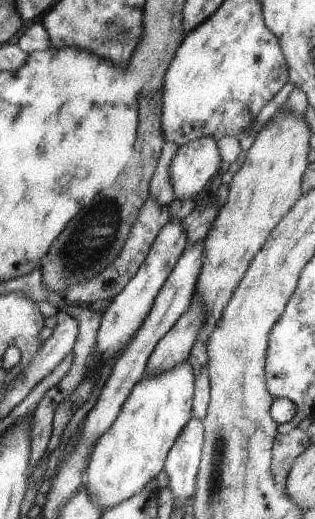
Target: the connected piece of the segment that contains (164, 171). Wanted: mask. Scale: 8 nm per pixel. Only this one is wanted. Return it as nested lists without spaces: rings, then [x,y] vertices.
[[[166,143],[162,149],[162,157],[159,160],[158,169],[150,181],[150,199],[155,199],[161,207],[169,207],[171,202],[176,199],[171,185],[169,167],[171,167],[171,161],[177,155],[179,148],[179,145],[175,145],[175,143]]]

